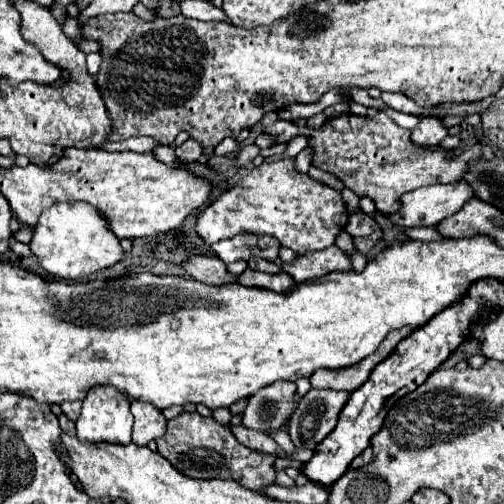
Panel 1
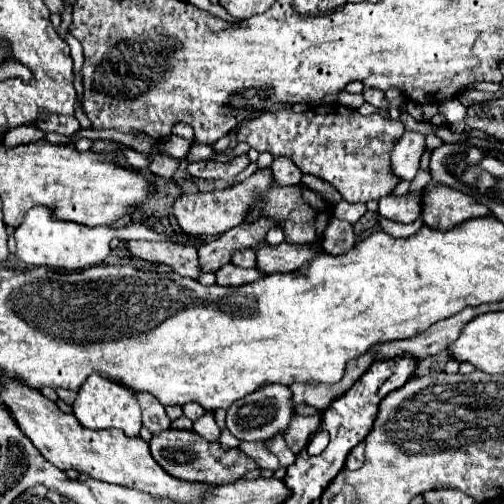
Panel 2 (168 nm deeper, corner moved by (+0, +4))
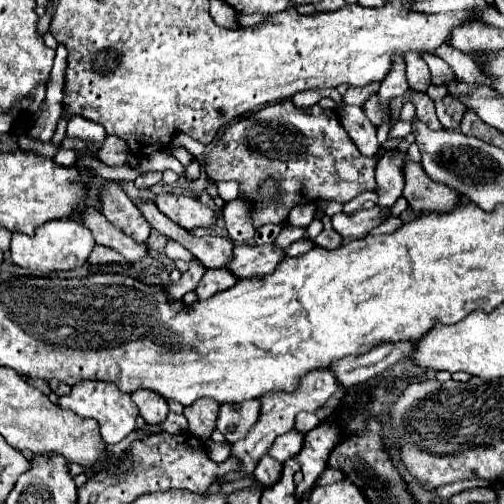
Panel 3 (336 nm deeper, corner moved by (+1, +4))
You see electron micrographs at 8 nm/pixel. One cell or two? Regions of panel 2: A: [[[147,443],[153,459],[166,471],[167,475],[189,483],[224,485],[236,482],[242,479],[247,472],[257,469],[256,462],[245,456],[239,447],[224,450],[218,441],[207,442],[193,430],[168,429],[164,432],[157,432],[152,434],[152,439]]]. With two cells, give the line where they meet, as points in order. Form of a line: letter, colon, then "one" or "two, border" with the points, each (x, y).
A: one

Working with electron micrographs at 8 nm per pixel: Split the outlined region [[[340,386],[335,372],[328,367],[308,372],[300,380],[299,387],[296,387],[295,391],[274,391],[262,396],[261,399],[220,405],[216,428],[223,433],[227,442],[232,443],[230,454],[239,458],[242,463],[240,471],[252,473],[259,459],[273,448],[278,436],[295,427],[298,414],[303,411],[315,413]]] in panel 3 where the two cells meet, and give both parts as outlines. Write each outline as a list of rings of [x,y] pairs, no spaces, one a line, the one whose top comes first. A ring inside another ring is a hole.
[[[330,367],[308,372],[303,379],[300,380],[299,387],[295,391],[274,391],[270,392],[260,399],[262,407],[259,420],[256,420],[254,428],[248,432],[246,439],[238,440],[232,443],[231,455],[239,458],[242,467],[240,471],[252,473],[257,466],[259,459],[267,454],[273,448],[275,440],[278,436],[282,436],[295,427],[298,414],[305,411],[315,413],[319,408],[325,405],[332,394],[340,387],[336,374]]]
[[[251,399],[238,404],[222,404],[216,428],[223,433],[229,443],[246,439],[256,420],[259,420],[261,407],[260,399]]]

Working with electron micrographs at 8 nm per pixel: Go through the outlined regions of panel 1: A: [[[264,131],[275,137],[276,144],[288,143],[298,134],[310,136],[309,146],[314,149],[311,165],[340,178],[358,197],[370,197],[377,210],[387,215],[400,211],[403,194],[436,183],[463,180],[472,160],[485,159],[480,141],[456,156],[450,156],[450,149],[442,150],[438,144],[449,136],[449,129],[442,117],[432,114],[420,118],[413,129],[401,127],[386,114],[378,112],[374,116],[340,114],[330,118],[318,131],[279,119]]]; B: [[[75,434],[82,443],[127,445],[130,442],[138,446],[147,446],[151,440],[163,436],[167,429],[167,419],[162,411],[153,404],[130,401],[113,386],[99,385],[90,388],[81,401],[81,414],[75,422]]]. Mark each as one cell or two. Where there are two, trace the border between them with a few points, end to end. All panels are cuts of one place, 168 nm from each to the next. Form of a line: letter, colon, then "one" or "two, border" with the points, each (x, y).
A: two, border (411, 129), (410, 136), (415, 143), (437, 145)
B: two, border (131, 401), (130, 411), (133, 416), (132, 441)

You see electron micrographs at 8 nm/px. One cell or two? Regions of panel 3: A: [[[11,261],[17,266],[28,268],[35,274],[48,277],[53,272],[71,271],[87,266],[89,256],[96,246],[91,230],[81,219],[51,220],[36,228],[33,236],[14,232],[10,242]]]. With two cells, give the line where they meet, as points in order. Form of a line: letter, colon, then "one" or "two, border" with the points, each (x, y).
A: one

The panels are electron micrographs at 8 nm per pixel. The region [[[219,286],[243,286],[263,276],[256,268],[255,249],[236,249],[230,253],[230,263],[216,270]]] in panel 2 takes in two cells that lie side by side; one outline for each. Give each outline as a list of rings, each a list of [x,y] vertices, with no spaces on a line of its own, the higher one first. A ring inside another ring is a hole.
[[[236,249],[230,253],[230,263],[239,268],[256,268],[255,249]]]
[[[228,263],[217,269],[215,276],[215,284],[219,284],[219,286],[243,286],[243,284],[260,280],[263,274],[261,271],[257,271],[257,268],[239,268],[232,263]]]

